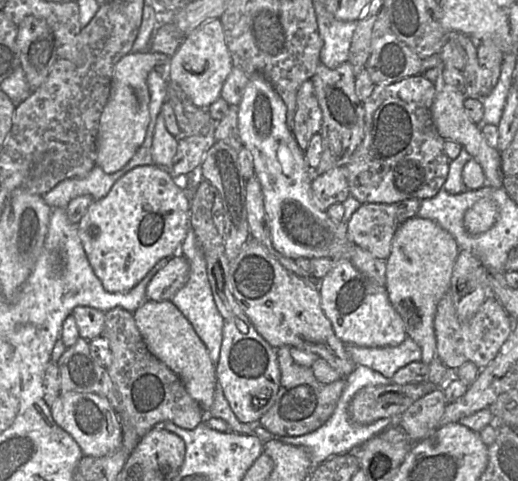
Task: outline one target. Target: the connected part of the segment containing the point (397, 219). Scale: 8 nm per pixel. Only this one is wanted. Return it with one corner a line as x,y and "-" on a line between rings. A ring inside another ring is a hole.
417,198
406,199
400,202
365,203
362,204
345,224
348,230
349,240
357,246
368,250
375,257
387,260
394,235
398,228
407,220
416,217
420,209
421,200

